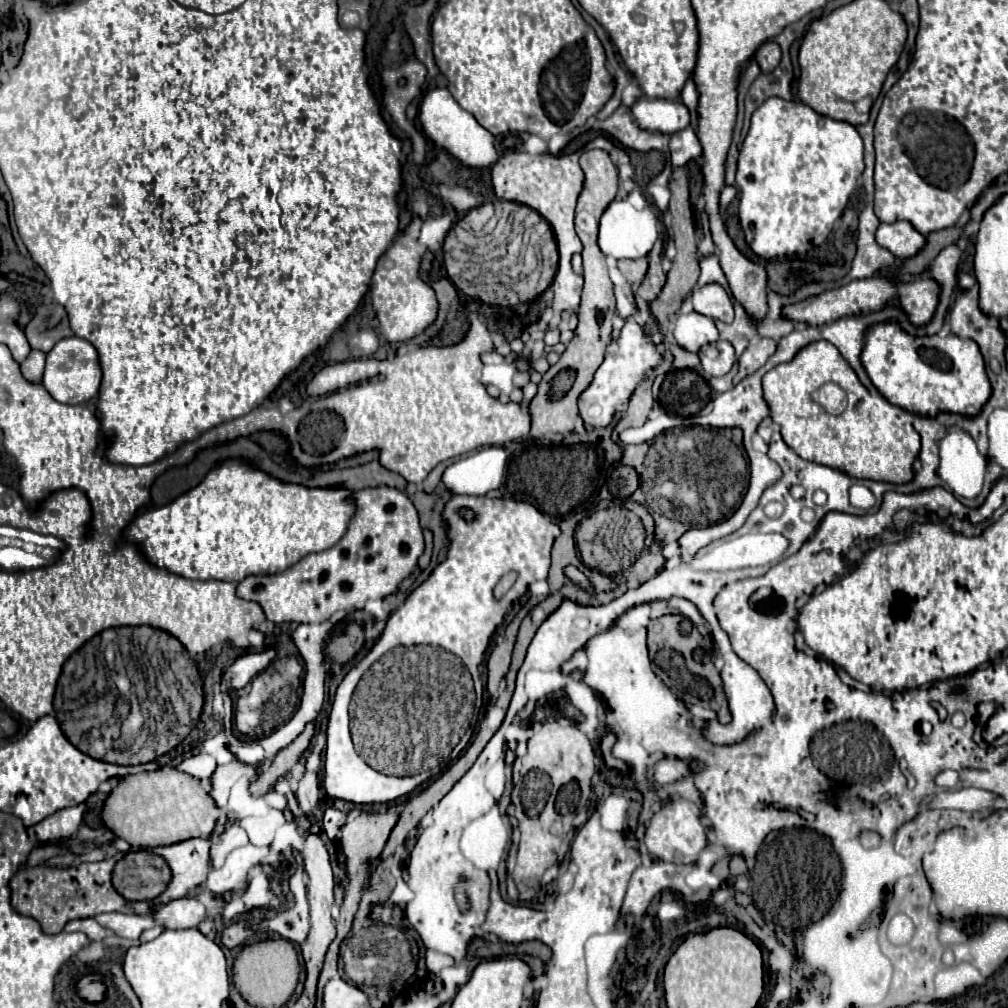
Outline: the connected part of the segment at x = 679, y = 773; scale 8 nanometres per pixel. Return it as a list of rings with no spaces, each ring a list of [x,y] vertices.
[[[664,758],[656,764],[654,768],[654,776],[656,776],[656,782],[660,782],[662,786],[666,784],[672,784],[676,780],[682,780],[686,776],[690,776],[692,770],[688,766],[688,762],[680,760],[680,758]]]

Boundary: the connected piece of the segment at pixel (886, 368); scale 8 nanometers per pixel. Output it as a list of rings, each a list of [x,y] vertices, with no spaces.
[[[892,322],[876,324],[866,332],[862,364],[872,384],[880,390],[880,394],[890,404],[900,406],[908,412],[920,412],[920,416],[938,416],[940,412],[978,416],[980,408],[984,408],[984,400],[992,396],[992,388],[988,384],[988,376],[984,370],[984,360],[978,350],[978,344],[974,340],[966,340],[954,334],[948,334],[946,338],[940,338],[940,336],[916,338],[916,336],[908,336],[906,332],[902,332],[898,324],[892,324]]]

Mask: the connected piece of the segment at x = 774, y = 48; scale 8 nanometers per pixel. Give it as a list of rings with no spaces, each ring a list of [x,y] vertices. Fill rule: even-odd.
[[[764,42],[756,52],[756,60],[762,72],[772,72],[780,62],[780,46],[776,42]]]

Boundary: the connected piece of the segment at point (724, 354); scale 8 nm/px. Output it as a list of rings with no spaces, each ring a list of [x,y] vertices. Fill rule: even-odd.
[[[716,340],[700,348],[700,362],[708,376],[724,376],[736,362],[734,346],[726,340]]]

